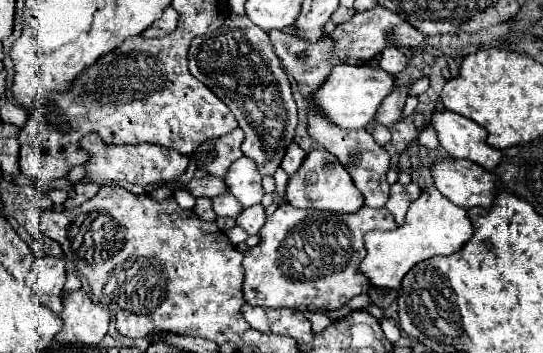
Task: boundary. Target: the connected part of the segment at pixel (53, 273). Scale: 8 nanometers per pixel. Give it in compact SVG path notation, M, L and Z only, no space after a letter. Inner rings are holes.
M41 257L35 259L27 285L39 295L61 295L65 285L65 263L57 257Z

